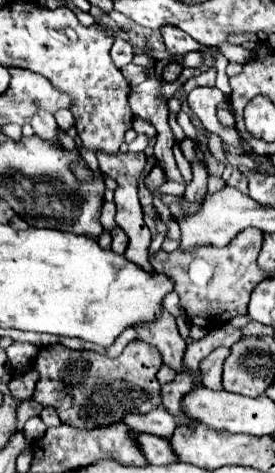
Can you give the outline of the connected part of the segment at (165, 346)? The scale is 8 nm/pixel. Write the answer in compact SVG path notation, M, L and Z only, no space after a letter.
M163 311L161 319L155 323L147 323L145 327L139 325L137 329L137 337L153 347L159 349L159 353L163 355L163 363L167 367L171 367L175 373L185 373L189 371L183 363L183 353L185 353L185 339L179 335L175 319Z

